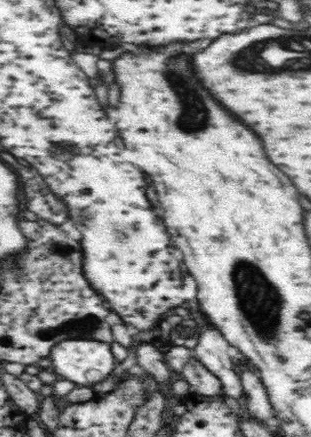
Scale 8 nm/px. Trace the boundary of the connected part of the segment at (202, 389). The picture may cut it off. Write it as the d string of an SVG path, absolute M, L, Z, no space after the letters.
M192 360L182 369L182 376L190 384L190 392L195 395L212 396L224 400L223 386L221 380L212 374L199 361Z

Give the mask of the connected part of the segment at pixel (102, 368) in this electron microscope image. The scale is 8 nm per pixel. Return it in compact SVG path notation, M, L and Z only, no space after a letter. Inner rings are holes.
M64 340L54 346L49 359L52 361L54 374L61 374L65 379L72 380L80 386L91 386L100 382L115 367L111 345L100 340Z

